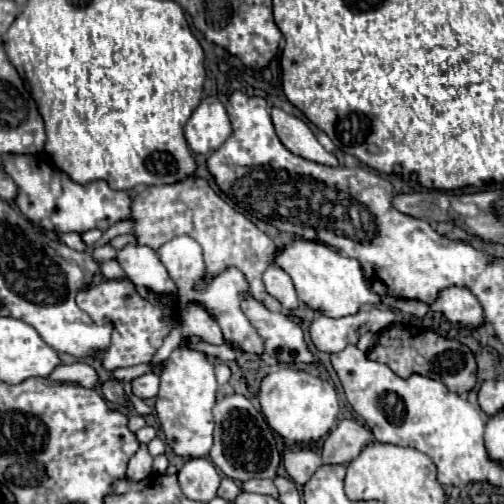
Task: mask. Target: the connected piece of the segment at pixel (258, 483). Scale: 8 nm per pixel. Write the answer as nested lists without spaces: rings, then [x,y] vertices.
[[[252,480],[252,482],[244,482],[242,486],[246,492],[256,492],[256,494],[268,494],[272,498],[278,498],[278,488],[272,480]]]

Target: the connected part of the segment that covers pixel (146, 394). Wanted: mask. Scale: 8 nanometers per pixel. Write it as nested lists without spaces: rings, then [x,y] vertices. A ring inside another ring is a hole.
[[[152,372],[144,374],[144,376],[130,382],[132,384],[132,394],[142,398],[142,400],[150,400],[150,398],[154,398],[158,394],[158,382],[160,380],[158,380],[156,374],[152,374]]]

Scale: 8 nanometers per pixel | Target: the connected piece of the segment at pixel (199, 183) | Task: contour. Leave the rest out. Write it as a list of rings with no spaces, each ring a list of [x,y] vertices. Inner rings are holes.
[[[186,178],[184,182],[176,182],[176,186],[148,186],[142,188],[132,200],[132,220],[136,230],[136,240],[148,246],[162,246],[164,242],[176,236],[190,236],[200,246],[206,265],[206,276],[199,281],[196,288],[202,290],[217,275],[228,268],[238,268],[248,284],[250,294],[262,302],[272,312],[282,312],[282,306],[276,298],[266,294],[262,284],[262,274],[270,266],[278,246],[256,228],[252,220],[244,214],[236,212],[230,204],[226,204],[212,186],[202,178]]]

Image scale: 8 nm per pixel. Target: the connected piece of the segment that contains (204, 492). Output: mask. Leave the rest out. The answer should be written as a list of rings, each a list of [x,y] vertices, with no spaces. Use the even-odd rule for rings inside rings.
[[[194,458],[178,470],[178,480],[186,498],[210,502],[216,498],[222,476],[208,458]]]

